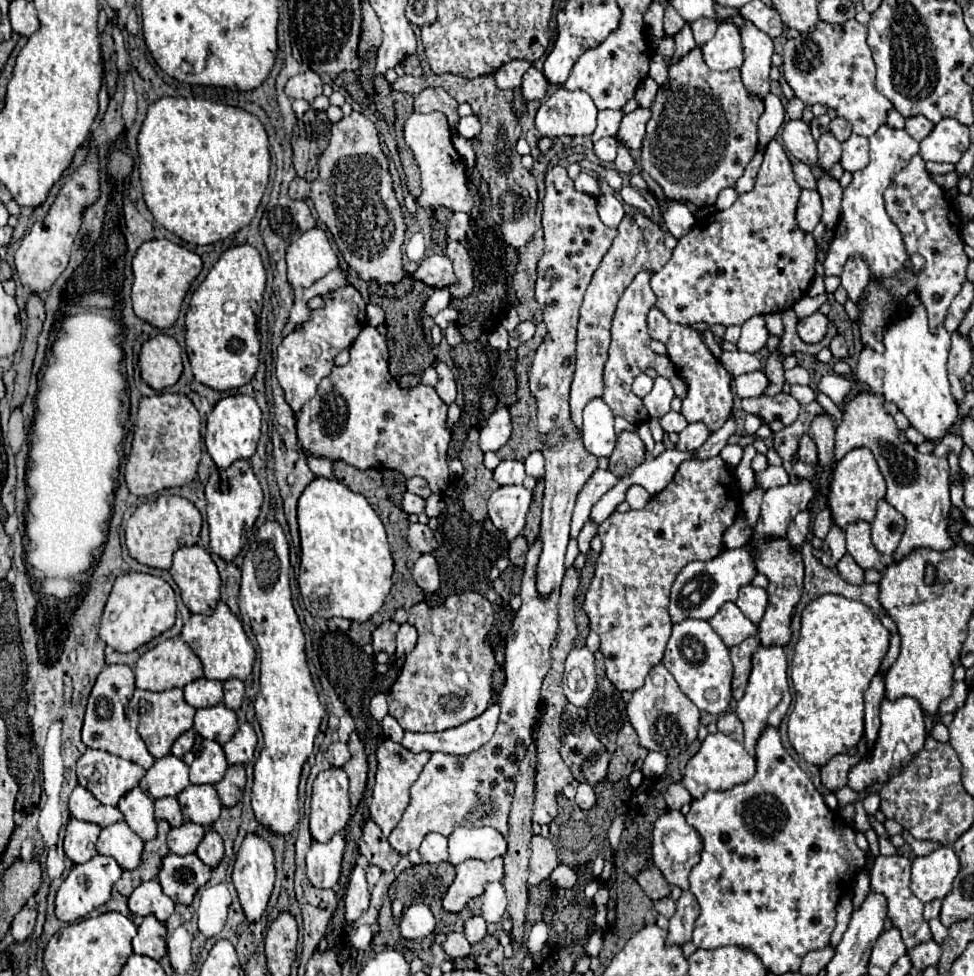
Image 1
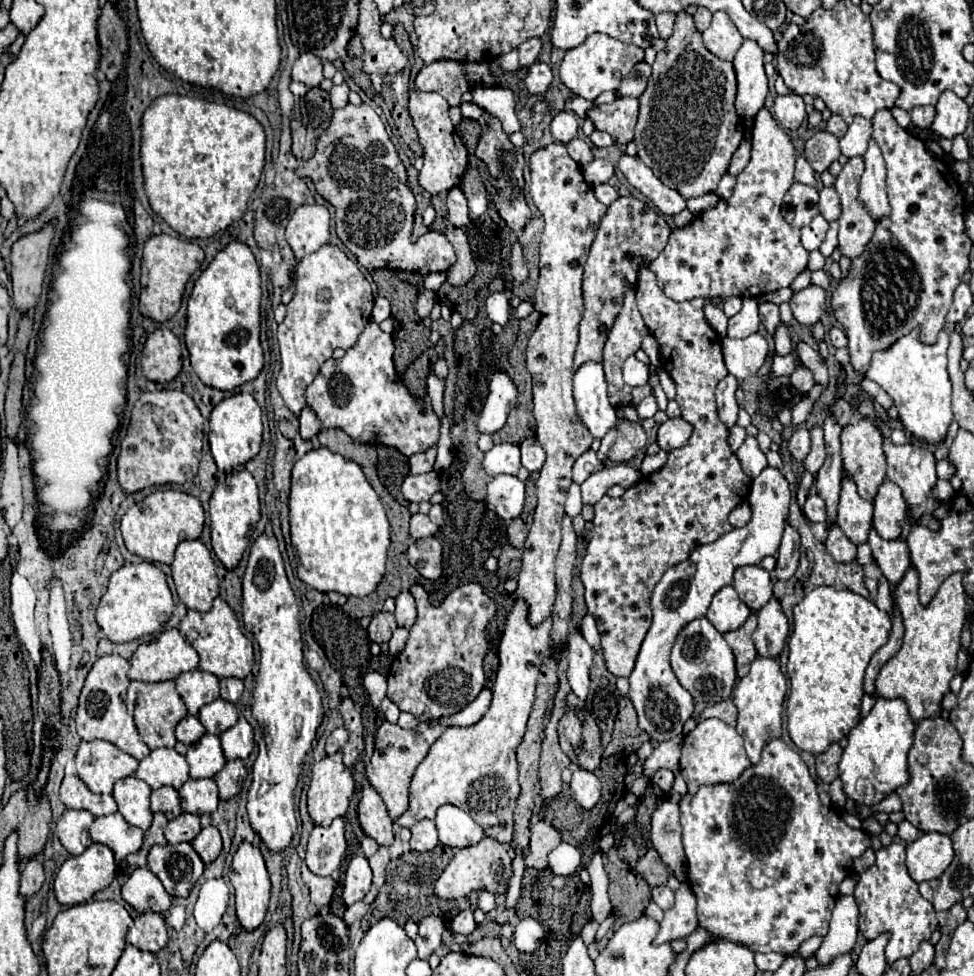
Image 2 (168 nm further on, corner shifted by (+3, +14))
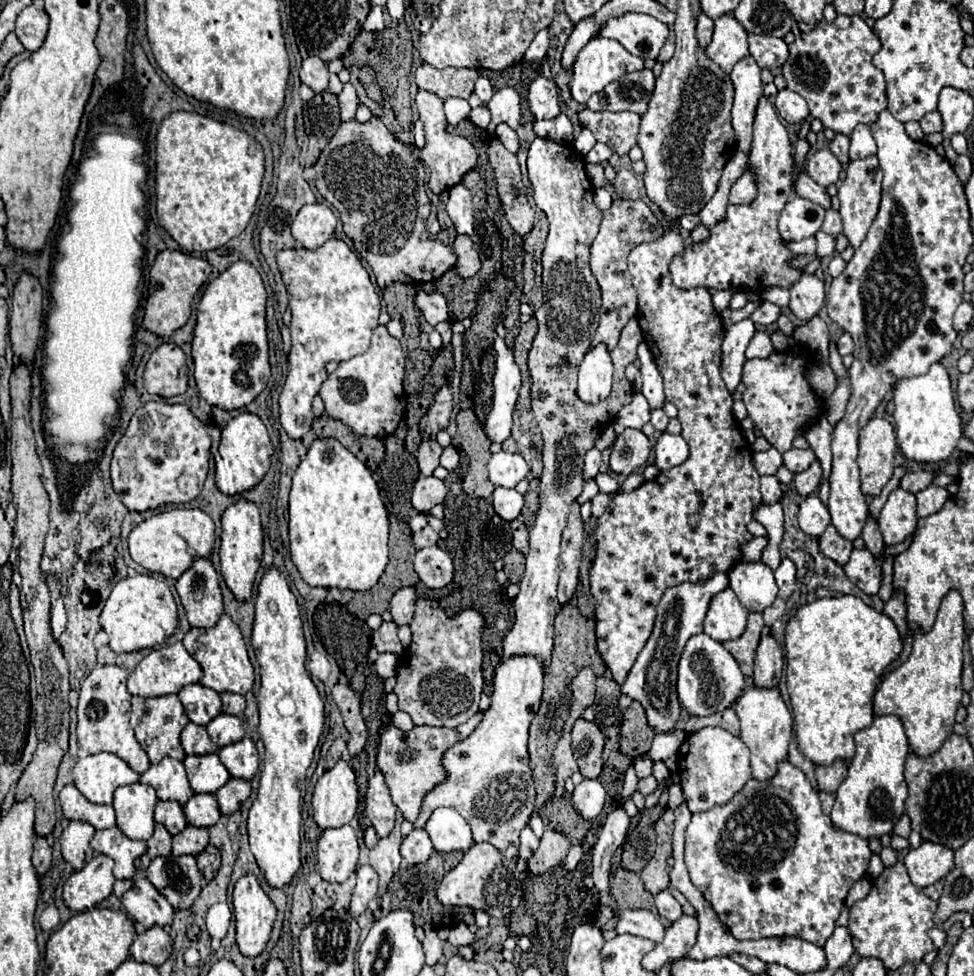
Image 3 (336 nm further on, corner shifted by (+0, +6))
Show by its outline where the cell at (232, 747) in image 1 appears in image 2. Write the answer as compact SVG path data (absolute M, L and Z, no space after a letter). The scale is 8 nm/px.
M240 716L236 726L220 734L220 742L222 742L224 756L228 760L246 760L254 750L252 726L246 722L244 716Z

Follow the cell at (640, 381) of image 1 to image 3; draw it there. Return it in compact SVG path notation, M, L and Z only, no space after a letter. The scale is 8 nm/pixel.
M629 364L629 366L627 366L625 376L627 376L627 380L631 382L633 390L635 390L635 392L641 392L641 372L639 372L639 368L637 368L635 364Z

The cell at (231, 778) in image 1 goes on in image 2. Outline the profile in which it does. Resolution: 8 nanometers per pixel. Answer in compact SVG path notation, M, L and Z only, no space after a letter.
M242 760L226 762L226 766L214 776L214 782L220 790L220 798L222 800L234 798L242 790L242 780L246 778L246 774L248 774L248 770Z

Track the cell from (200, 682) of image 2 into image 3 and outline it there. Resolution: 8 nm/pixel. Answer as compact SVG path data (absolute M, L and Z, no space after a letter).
M199 682L183 686L177 696L179 696L189 720L199 726L205 726L209 720L213 720L217 714L221 714L221 696L213 688L207 688Z

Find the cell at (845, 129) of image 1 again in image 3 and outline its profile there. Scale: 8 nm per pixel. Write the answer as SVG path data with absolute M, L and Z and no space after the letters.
M835 134L835 138L829 142L829 148L831 152L837 156L837 160L841 164L847 164L849 162L849 136L845 134Z

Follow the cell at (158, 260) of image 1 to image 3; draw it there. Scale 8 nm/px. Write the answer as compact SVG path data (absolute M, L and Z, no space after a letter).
M163 250L157 254L151 278L149 278L149 294L145 302L145 316L143 316L143 328L157 336L171 336L177 328L185 326L191 314L191 302L197 294L199 286L211 276L211 264L203 258L197 258L193 254L185 254L179 250Z

